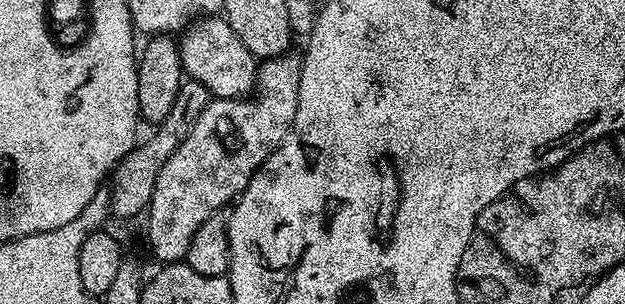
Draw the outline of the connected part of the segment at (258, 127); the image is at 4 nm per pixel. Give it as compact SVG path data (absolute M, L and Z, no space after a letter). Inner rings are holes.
M286 53L266 59L257 68L257 85L251 97L210 98L195 125L155 177L155 189L147 208L149 251L158 264L180 263L199 225L228 208L251 177L287 137L299 105L300 54Z

